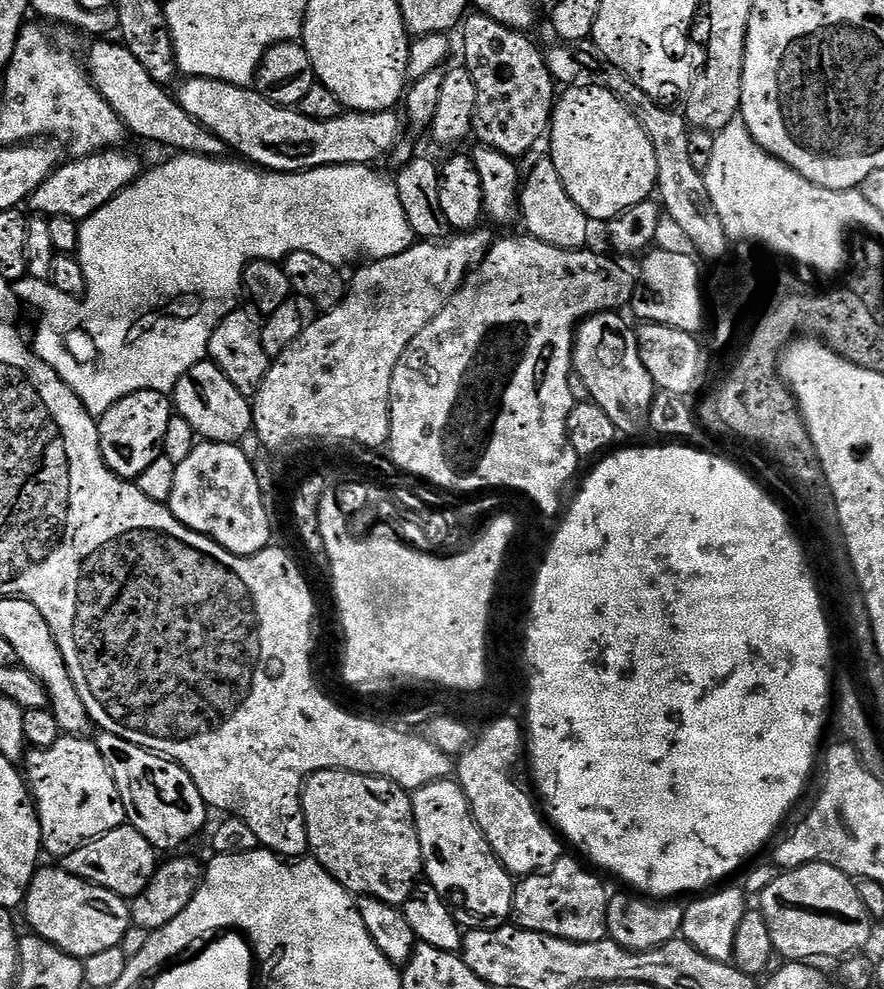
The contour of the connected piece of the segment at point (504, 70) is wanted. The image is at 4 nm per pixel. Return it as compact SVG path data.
M472 14L463 21L464 60L463 67L470 70L474 86L478 86L478 106L474 114L472 131L483 147L498 150L510 159L519 161L540 139L549 135L552 126L552 111L556 108L558 85L550 74L545 53L531 40L531 35L519 32L483 14Z

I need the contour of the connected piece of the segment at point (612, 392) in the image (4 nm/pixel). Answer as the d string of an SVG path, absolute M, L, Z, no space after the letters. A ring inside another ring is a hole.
M619 311L599 312L590 316L576 329L572 345L572 366L575 375L584 383L591 403L602 406L614 422L617 433L636 436L649 427L648 419L652 399L658 391L652 383L646 366L642 366L642 354L638 350L637 329L628 328Z

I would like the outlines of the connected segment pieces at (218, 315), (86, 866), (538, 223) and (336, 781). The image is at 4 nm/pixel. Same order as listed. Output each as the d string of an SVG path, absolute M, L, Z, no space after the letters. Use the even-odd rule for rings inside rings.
M176 154L171 158L173 160L168 160L157 168L149 167L125 192L118 193L110 202L106 202L106 206L102 206L102 210L98 210L80 224L78 261L88 275L87 291L82 300L84 309L81 310L80 316L72 316L68 310L59 313L62 318L62 336L56 344L60 350L64 350L62 356L66 358L66 364L60 366L56 373L58 378L65 380L75 390L81 402L96 418L104 416L106 410L110 410L110 406L135 392L171 393L182 378L182 374L186 374L195 364L200 364L206 359L210 338L218 322L222 322L222 318L237 311L236 299L242 296L244 287L244 268L251 260L280 262L292 252L309 252L318 254L318 258L323 258L331 264L345 266L344 264L352 264L355 260L371 262L382 258L394 258L394 254L402 254L418 240L411 222L407 220L395 179L387 180L382 173L375 172L377 170L375 167L366 164L311 168L308 172L269 172L236 158L228 160L229 158L187 154ZM152 299L157 300L156 308L160 311L160 316L156 312L148 313L148 303Z
M125 823L120 828L110 830L74 850L70 855L63 857L62 866L70 874L82 878L91 884L102 886L114 894L125 898L131 898L142 894L154 878L158 867L158 850L138 830L134 830L129 823Z
M544 158L533 166L522 180L520 189L520 209L522 224L525 224L527 235L536 240L546 242L559 248L583 249L588 240L588 215L566 194L566 186L562 186L562 177L558 175L558 166L550 158Z
M327 768L308 778L300 801L304 807L304 825L311 855L341 886L357 897L373 896L397 906L403 906L411 898L421 883L424 859L414 822L412 798L405 789L384 776Z

